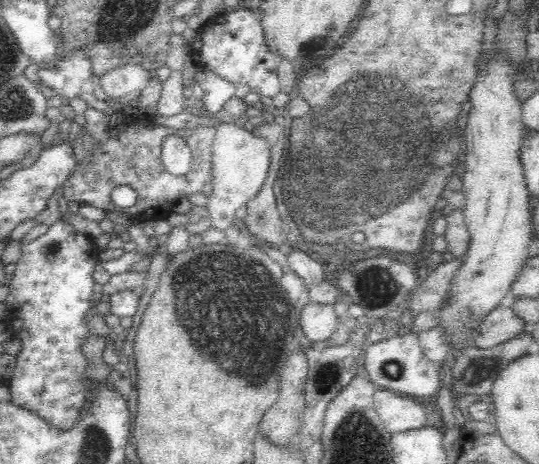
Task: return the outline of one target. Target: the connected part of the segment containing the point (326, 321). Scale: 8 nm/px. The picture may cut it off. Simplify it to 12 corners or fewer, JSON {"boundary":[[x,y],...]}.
{"boundary":[[309,301],[300,334],[319,344],[341,323],[334,304]]}

